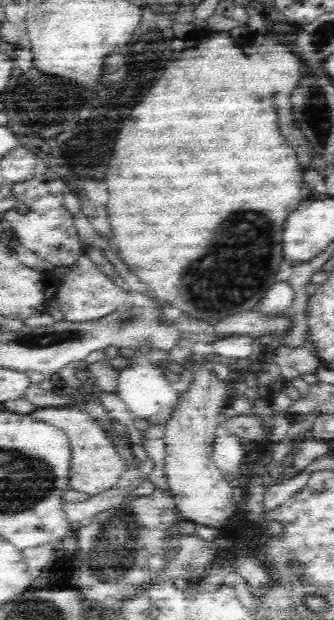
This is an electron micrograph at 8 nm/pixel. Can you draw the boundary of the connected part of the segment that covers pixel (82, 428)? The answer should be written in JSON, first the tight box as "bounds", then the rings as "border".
{"bounds":[32,407,128,496],"border":[[[47,407],[37,408],[32,417],[38,421],[48,421],[58,429],[62,429],[68,436],[71,449],[69,489],[82,491],[90,496],[99,494],[101,491],[110,489],[117,481],[124,470],[128,469],[127,464],[116,448],[109,440],[107,433],[81,408]]]}

